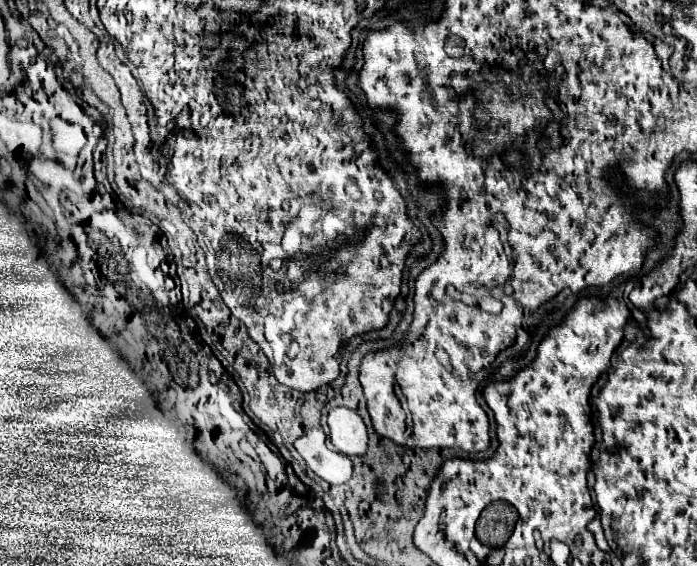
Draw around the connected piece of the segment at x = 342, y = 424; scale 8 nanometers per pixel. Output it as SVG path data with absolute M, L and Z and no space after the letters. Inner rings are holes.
M334 407L328 413L330 441L348 456L363 456L368 445L368 431L360 415L348 407Z

